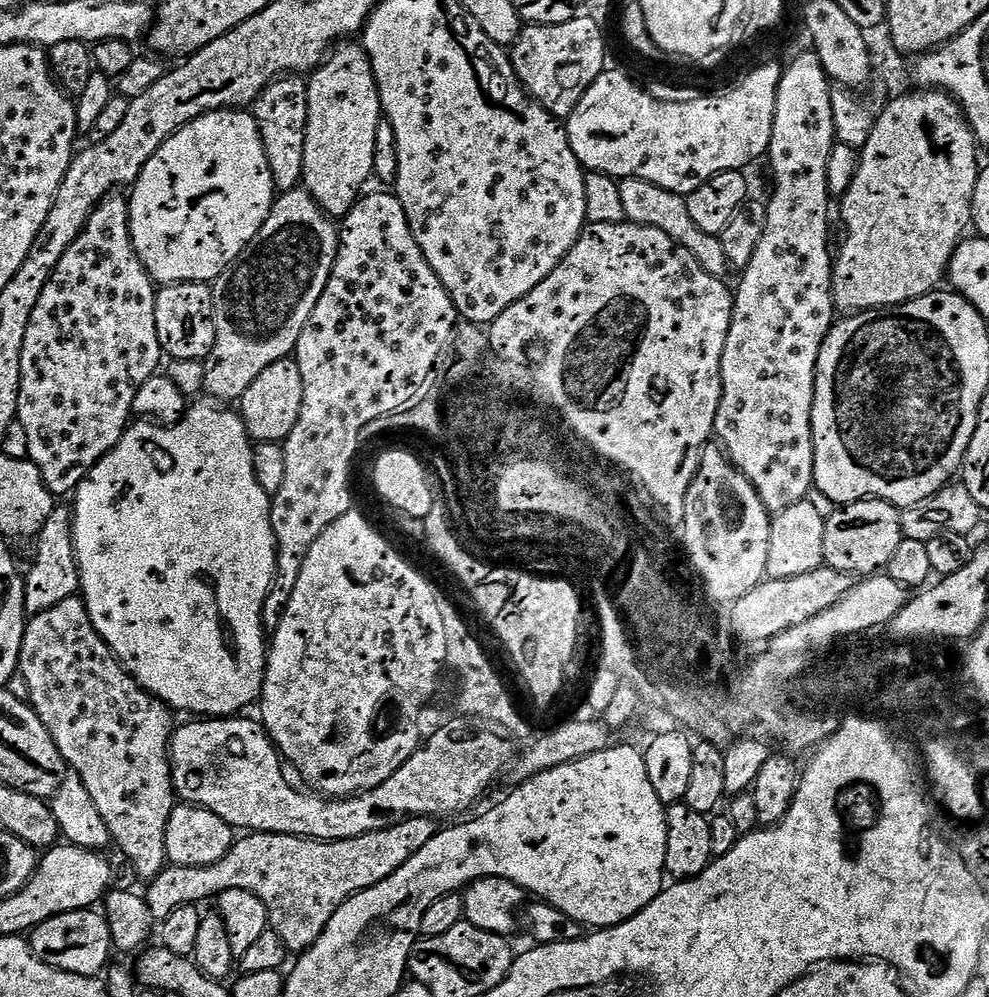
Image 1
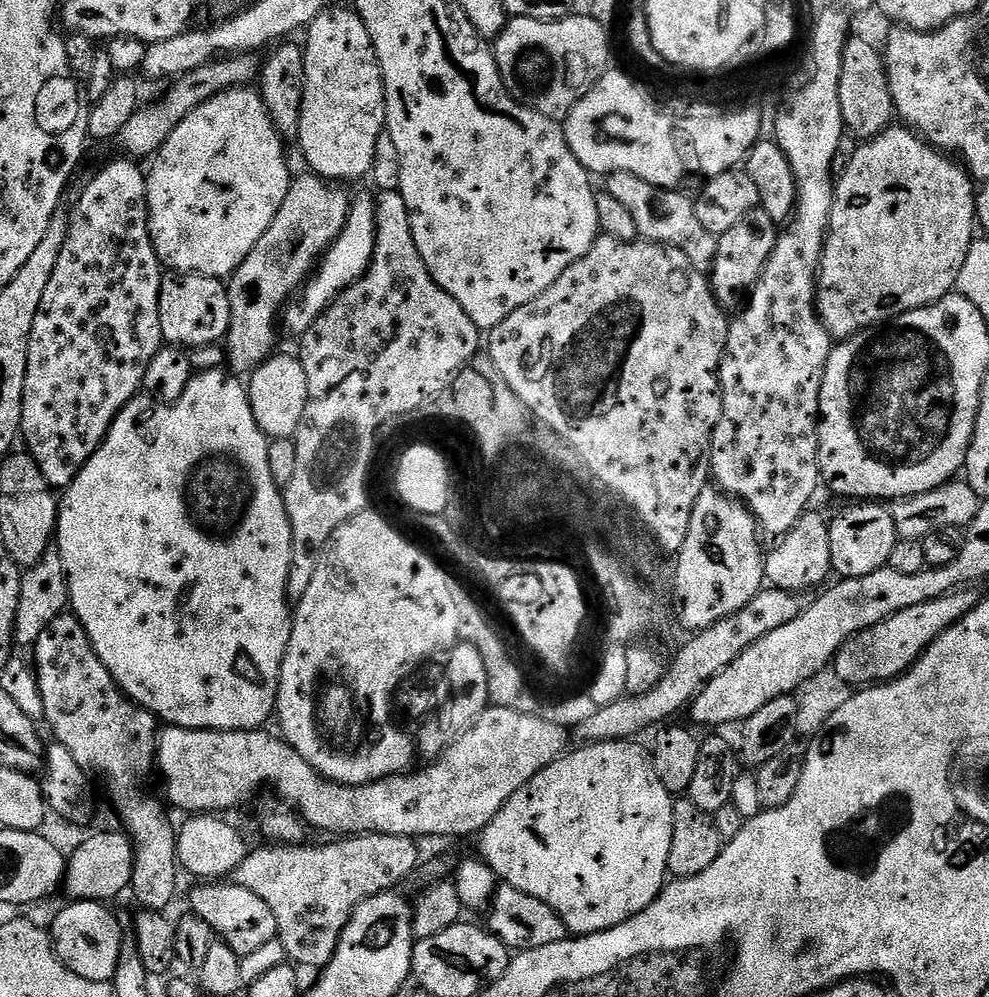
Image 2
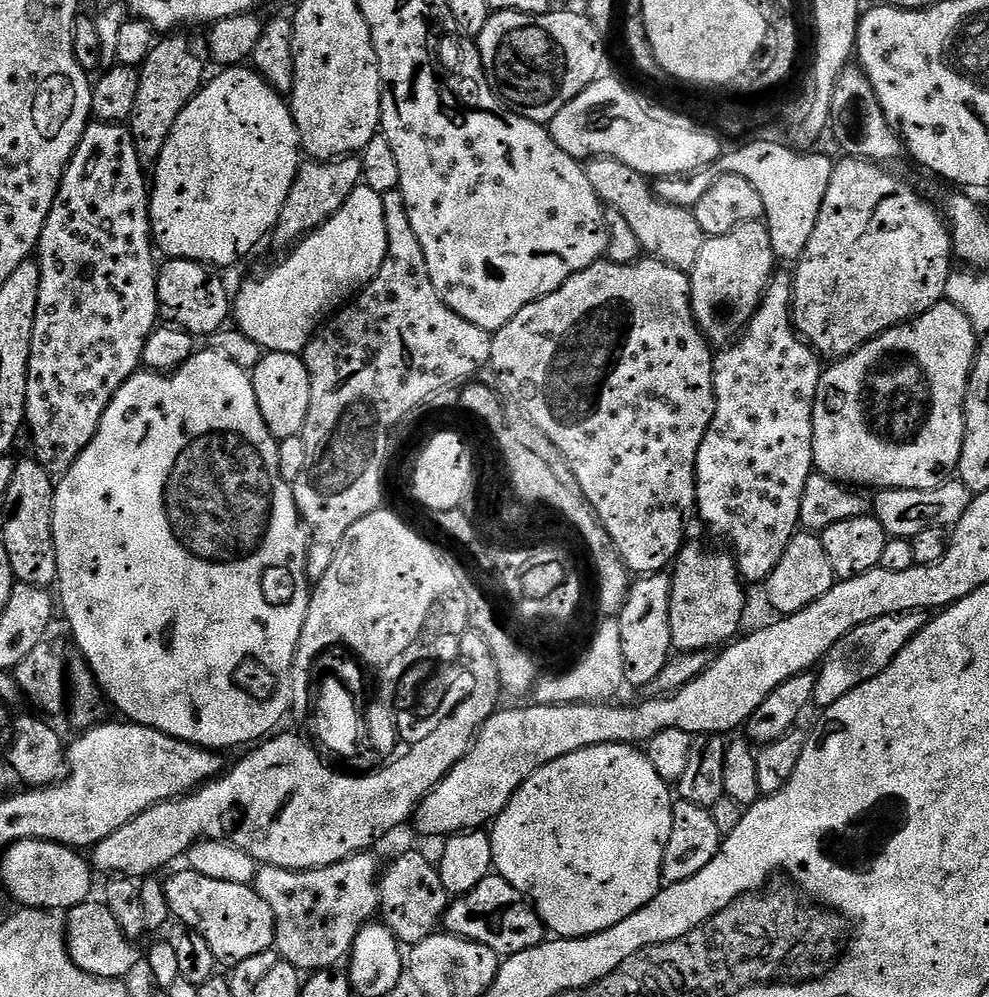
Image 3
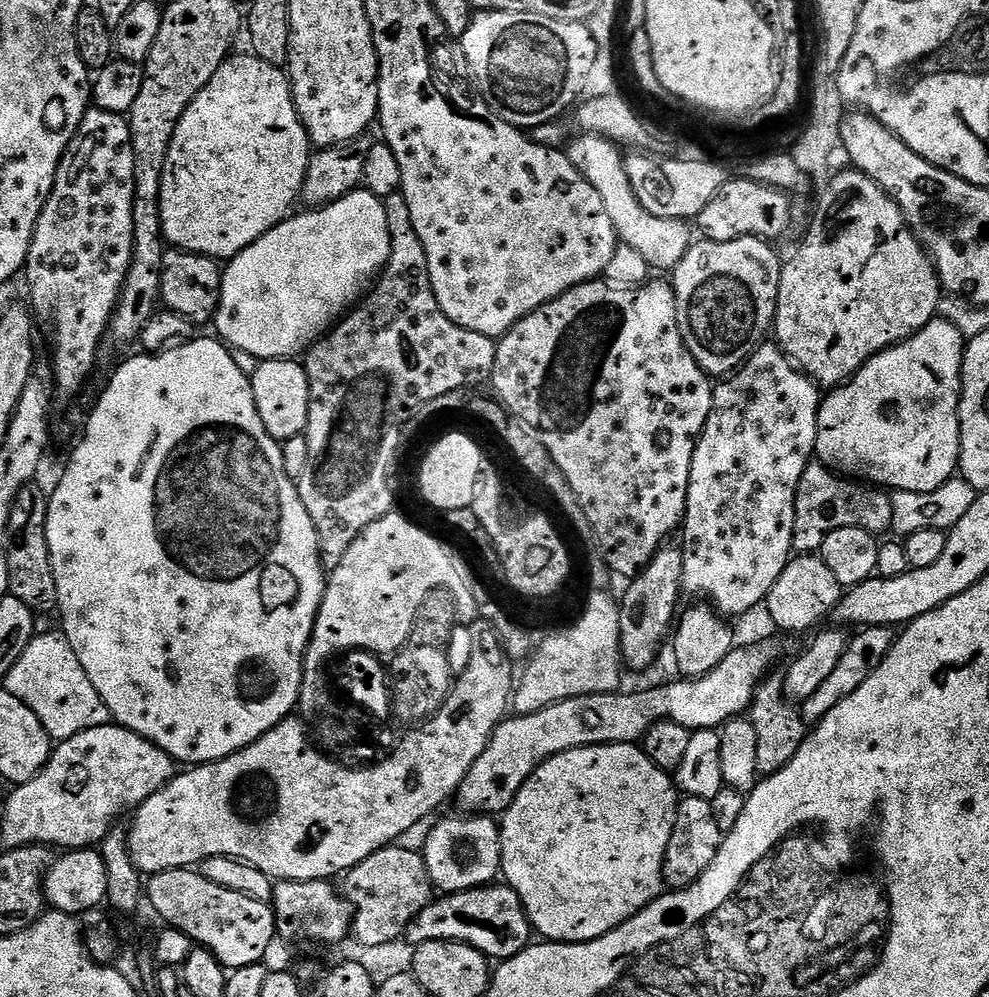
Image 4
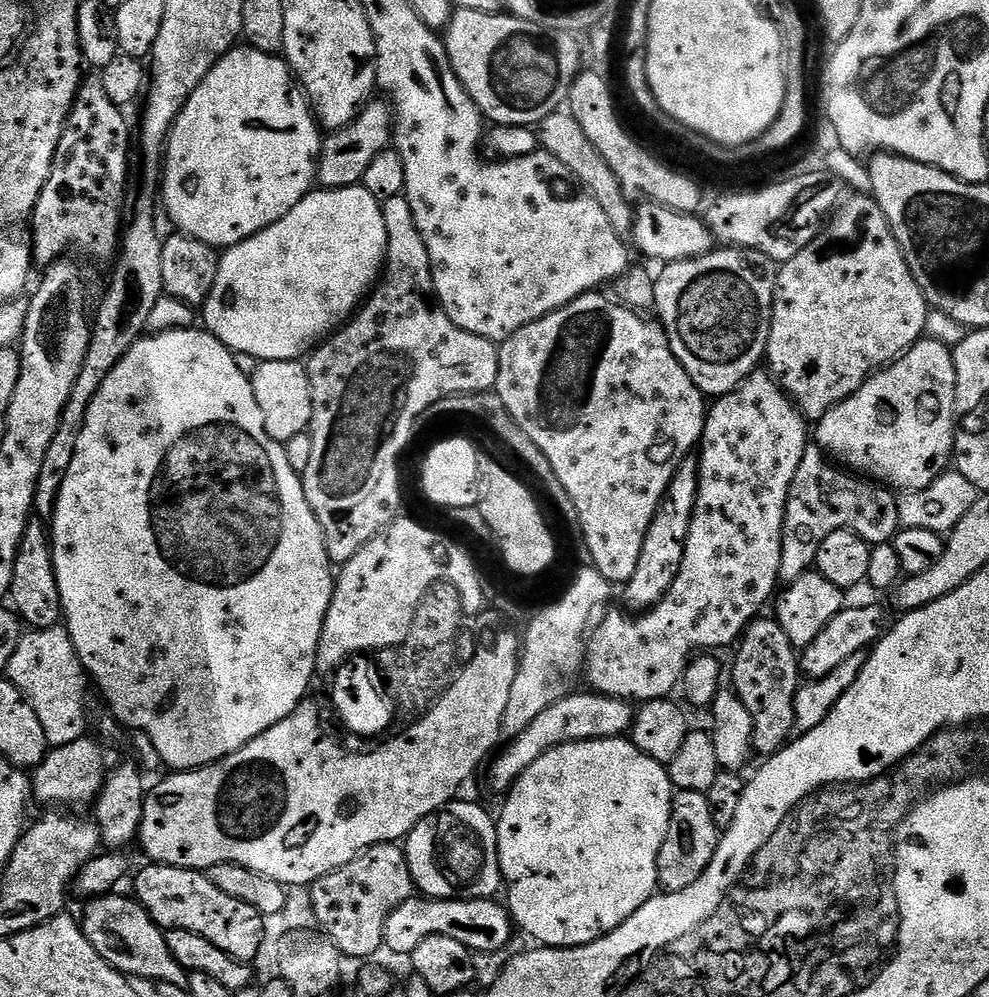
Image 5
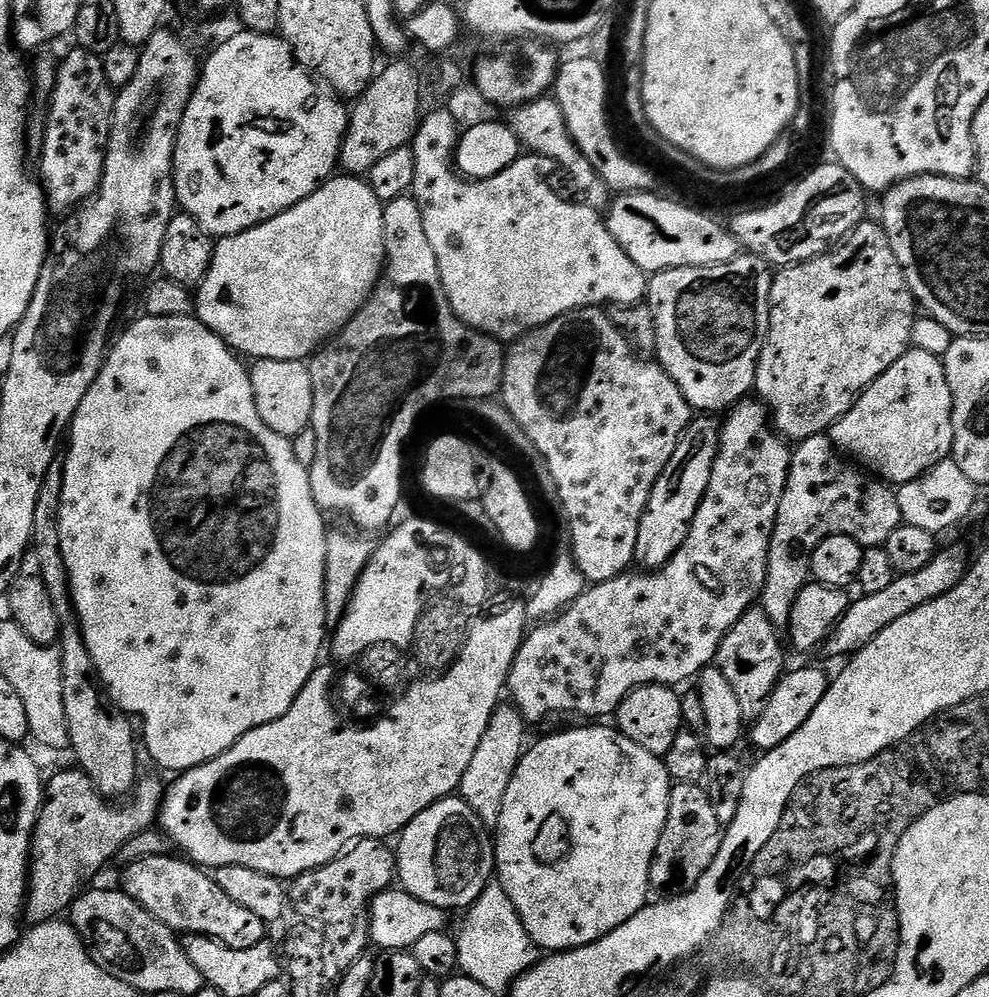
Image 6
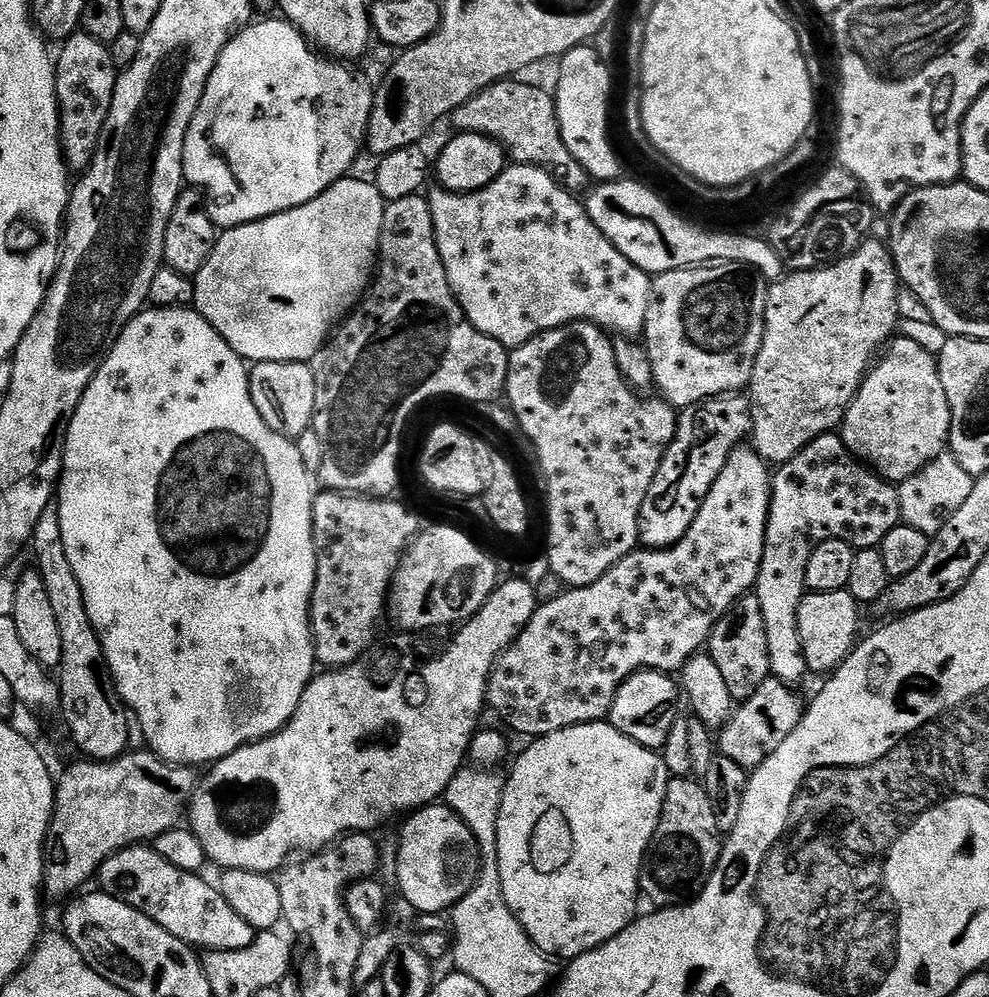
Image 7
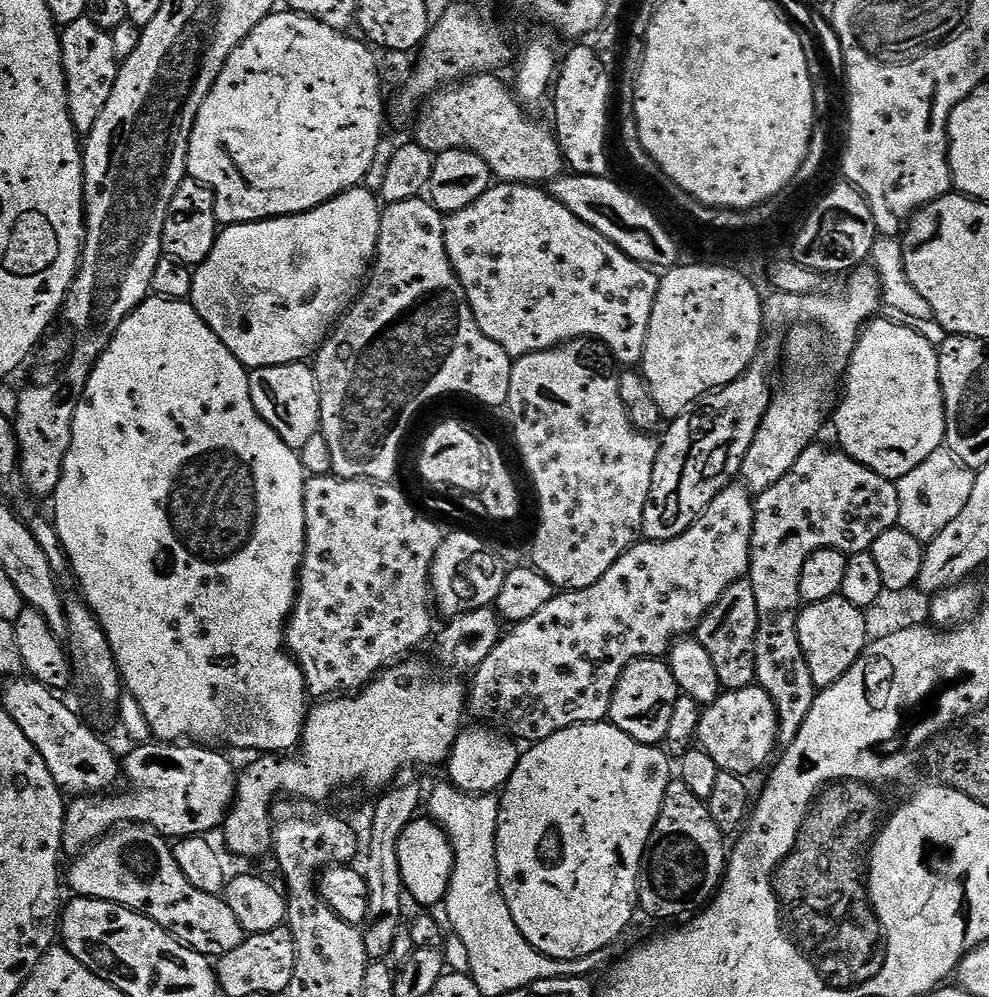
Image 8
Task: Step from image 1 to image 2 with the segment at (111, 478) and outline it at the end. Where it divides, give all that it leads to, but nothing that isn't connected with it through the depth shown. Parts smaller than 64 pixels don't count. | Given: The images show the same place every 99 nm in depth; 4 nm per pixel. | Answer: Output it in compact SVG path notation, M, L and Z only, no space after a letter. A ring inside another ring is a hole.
M214 368L209 372L196 372L186 390L178 399L165 402L156 399L151 394L141 394L126 405L118 414L118 418L110 426L102 446L82 466L82 470L74 478L74 482L69 488L63 489L62 499L58 504L58 515L56 517L56 535L55 543L58 545L58 551L62 562L64 563L64 573L68 576L68 599L70 601L71 611L80 619L98 658L110 670L114 682L120 689L130 697L135 704L141 704L146 710L150 710L157 718L157 721L173 728L201 728L202 730L218 730L219 732L237 732L246 730L254 732L265 727L267 720L273 719L276 711L276 699L280 689L280 671L282 670L282 658L286 654L286 646L290 642L290 630L292 629L292 613L288 599L288 575L292 572L292 531L290 530L290 518L286 514L284 505L284 493L281 485L274 482L274 474L270 474L270 450L268 449L269 439L265 436L263 430L254 422L254 410L250 410L250 398L248 397L247 387L236 380L237 377L231 371Z

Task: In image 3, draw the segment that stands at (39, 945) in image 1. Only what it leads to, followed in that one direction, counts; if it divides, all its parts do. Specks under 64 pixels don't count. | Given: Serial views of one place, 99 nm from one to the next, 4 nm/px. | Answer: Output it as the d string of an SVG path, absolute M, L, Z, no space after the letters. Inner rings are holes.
M99 902L80 904L67 913L66 939L68 941L68 953L82 970L91 976L97 976L103 980L124 980L132 972L136 964L137 945L122 934L118 922L106 910L106 906Z

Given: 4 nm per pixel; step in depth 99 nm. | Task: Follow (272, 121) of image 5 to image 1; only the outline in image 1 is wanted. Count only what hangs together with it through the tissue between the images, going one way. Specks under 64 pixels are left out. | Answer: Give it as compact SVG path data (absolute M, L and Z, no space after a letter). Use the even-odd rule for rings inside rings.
M226 108L208 112L179 128L146 162L142 174L131 185L128 213L134 250L157 285L191 280L214 282L262 230L277 195L262 134L251 111Z

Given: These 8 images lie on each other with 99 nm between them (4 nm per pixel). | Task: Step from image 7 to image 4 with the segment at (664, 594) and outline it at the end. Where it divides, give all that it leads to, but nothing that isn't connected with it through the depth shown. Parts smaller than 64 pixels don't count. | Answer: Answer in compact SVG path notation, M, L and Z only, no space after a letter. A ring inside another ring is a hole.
M765 342L754 350L754 354L735 372L727 378L721 379L712 390L712 409L710 418L706 418L706 426L700 435L700 441L696 444L692 469L690 470L690 482L688 483L688 505L684 511L684 573L680 587L683 595L703 598L711 604L721 616L744 616L751 608L756 608L767 601L774 582L778 582L778 574L786 570L788 561L794 555L792 543L794 542L794 502L798 494L798 482L802 482L802 474L808 464L813 463L816 450L816 431L818 430L818 410L822 399L821 389L815 380L800 371L792 363L790 357L782 351L780 345L775 342Z

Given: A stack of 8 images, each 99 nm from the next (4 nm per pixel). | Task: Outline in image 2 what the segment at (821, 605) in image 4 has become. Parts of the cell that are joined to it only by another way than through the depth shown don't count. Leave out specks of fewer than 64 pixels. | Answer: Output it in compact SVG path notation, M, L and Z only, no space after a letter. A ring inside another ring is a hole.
M815 510L805 512L804 517L785 536L775 541L776 549L767 553L764 561L765 581L773 588L793 594L805 594L816 587L819 589L825 583L823 580L833 575L828 526L829 521L823 520Z

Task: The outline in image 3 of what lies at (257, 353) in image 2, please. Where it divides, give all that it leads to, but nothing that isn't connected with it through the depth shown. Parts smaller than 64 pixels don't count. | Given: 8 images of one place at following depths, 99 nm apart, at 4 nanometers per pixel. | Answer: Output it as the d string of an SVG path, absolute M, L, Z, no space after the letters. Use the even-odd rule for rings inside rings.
M359 155L343 157L327 162L301 163L298 174L294 178L294 186L290 186L290 195L286 198L286 206L282 206L282 214L274 229L274 237L280 244L292 246L301 238L309 236L315 228L320 228L350 198L355 188L362 184L362 166Z

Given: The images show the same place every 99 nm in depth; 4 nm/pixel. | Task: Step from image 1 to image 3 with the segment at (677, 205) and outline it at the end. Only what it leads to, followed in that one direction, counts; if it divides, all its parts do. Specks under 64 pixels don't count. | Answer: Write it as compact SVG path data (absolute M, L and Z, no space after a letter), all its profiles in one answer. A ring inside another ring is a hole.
M598 156L587 161L586 171L590 186L594 186L598 198L608 208L618 210L618 214L626 218L626 223L634 230L641 249L649 257L691 273L706 239L702 226L698 226L698 218L694 218L691 210L662 202L645 177L639 176L637 172L630 170L630 166L609 156Z

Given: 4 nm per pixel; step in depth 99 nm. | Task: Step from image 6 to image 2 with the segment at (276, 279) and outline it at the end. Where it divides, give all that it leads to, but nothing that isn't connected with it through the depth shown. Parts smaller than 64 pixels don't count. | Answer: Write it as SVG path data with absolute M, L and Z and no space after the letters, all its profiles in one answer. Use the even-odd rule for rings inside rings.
M371 195L360 196L351 201L348 221L342 234L324 254L315 272L308 277L300 301L289 303L282 313L282 324L295 334L302 334L317 318L329 308L340 293L350 287L355 280L364 276L364 271L372 264L376 249L376 201Z

